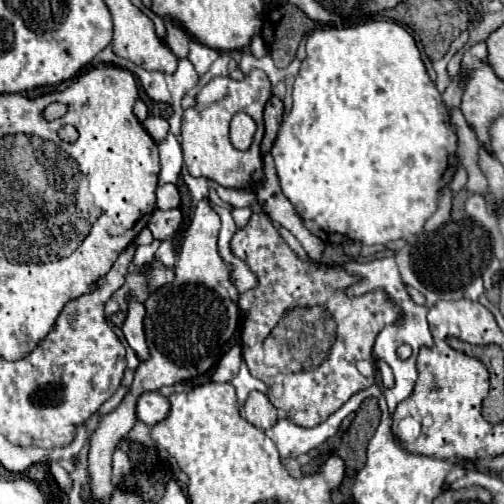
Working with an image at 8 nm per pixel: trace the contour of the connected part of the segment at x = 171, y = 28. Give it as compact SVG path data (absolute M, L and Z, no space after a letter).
M166 24L166 44L178 58L188 58L188 46L190 46L190 36L188 32L178 26L178 24Z

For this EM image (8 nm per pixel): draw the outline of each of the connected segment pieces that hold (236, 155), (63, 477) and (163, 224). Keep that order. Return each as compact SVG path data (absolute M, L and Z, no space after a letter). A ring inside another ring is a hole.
M252 70L248 76L244 76L244 80L232 80L230 76L210 80L196 96L196 106L188 108L182 118L182 150L190 174L206 176L224 188L258 190L258 186L262 186L264 182L264 162L260 154L260 144L264 136L262 112L270 96L272 84L262 70ZM236 112L250 114L258 124L254 142L246 152L236 150L230 142L230 120Z
M48 460L48 466L50 466L50 472L52 472L52 476L56 478L58 486L60 486L64 492L70 492L70 488L72 488L72 480L70 480L70 474L60 466L60 462L56 462L56 460Z
M154 210L148 228L156 240L170 240L182 226L182 212L174 210Z

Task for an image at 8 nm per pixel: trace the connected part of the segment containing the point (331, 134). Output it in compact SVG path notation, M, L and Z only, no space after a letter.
M372 20L358 26L348 28L330 28L330 30L316 30L308 42L306 42L306 60L302 62L302 68L294 80L294 106L292 112L284 118L278 138L272 146L274 164L280 176L282 192L286 198L294 204L296 212L304 218L304 224L310 232L314 232L324 242L342 242L344 238L360 240L362 244L386 244L392 240L406 240L416 242L424 234L426 220L436 210L436 200L440 194L440 188L450 182L452 174L456 172L456 132L450 124L450 114L442 104L440 92L436 90L434 82L428 78L426 68L422 64L418 46L414 38L396 22L384 22L384 20Z

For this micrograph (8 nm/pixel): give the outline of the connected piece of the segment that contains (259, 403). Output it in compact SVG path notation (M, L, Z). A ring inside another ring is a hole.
M250 392L244 404L244 418L260 430L272 428L278 420L278 410L270 404L268 396L262 392Z

